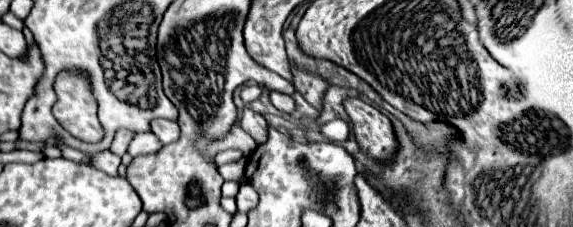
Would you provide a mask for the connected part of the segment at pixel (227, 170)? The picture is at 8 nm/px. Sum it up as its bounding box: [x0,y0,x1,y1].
[219,156,247,182]

